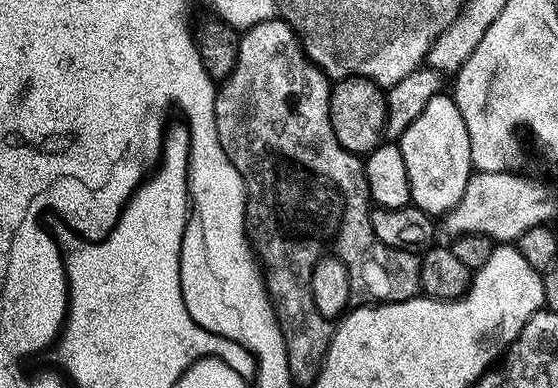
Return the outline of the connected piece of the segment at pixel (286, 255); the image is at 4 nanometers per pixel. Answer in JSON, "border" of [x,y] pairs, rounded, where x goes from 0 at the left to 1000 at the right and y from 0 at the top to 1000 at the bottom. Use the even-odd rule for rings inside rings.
{"border":[[[487,46],[468,54],[448,64],[437,82],[425,108],[419,175],[394,214],[389,237],[385,330],[392,340],[392,371],[400,371],[400,392],[407,392],[407,412],[421,423],[428,454],[435,454],[437,601],[471,688],[475,742],[482,750],[489,802],[496,807],[496,832],[502,835],[518,907],[518,951],[541,956],[577,930],[595,874],[591,838],[561,840],[572,830],[557,753],[559,701],[570,675],[588,662],[611,673],[627,716],[647,716],[647,727],[661,727],[668,747],[683,747],[683,784],[726,778],[731,768],[749,765],[754,711],[746,683],[726,686],[729,665],[717,644],[690,655],[690,675],[683,675],[683,655],[640,655],[640,644],[625,655],[625,634],[640,634],[640,613],[633,613],[633,603],[652,606],[654,593],[668,593],[661,564],[665,513],[649,410],[631,415],[627,446],[633,448],[631,477],[636,485],[590,448],[590,397],[597,397],[597,387],[618,387],[595,330],[590,284],[595,214],[547,144],[532,111],[534,88],[513,52]],[[543,851],[550,851],[550,863],[536,866]]]}

